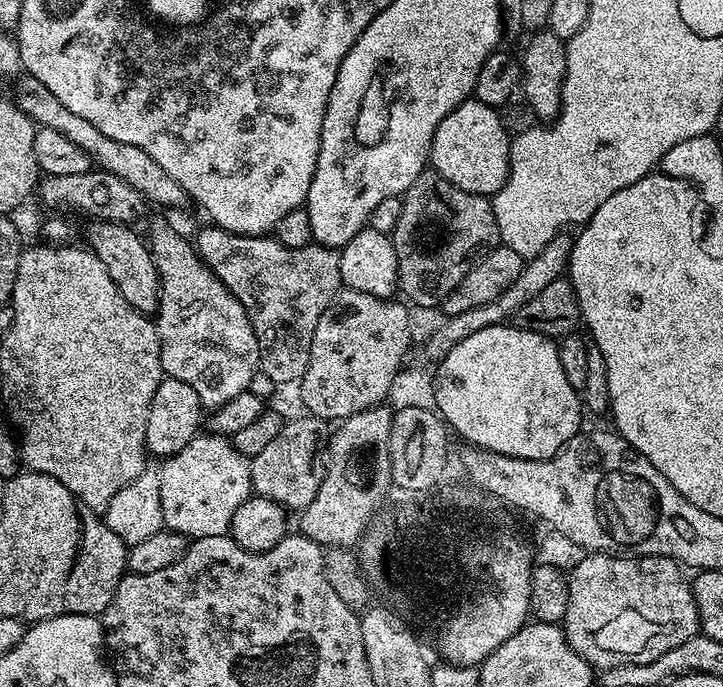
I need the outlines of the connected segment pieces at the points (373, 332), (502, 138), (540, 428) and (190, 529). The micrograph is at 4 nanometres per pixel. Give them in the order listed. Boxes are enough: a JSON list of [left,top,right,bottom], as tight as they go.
[[299,288,414,422],[431,98,510,196],[434,322,582,460],[159,435,253,538]]

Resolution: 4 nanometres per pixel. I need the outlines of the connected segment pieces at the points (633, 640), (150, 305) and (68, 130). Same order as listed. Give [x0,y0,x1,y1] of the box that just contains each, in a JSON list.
[[562,552,700,670],[87,220,160,314],[16,74,190,208]]

